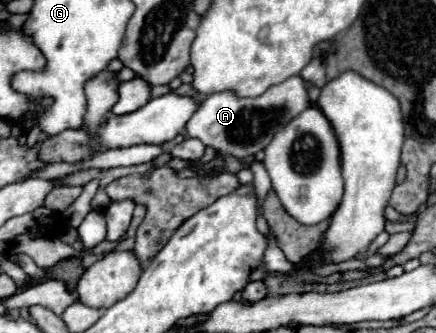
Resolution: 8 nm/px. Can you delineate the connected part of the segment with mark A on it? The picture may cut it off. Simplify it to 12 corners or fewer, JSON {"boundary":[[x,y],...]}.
{"boundary":[[300,75],[260,97],[212,93],[186,135],[244,159],[300,115]]}

